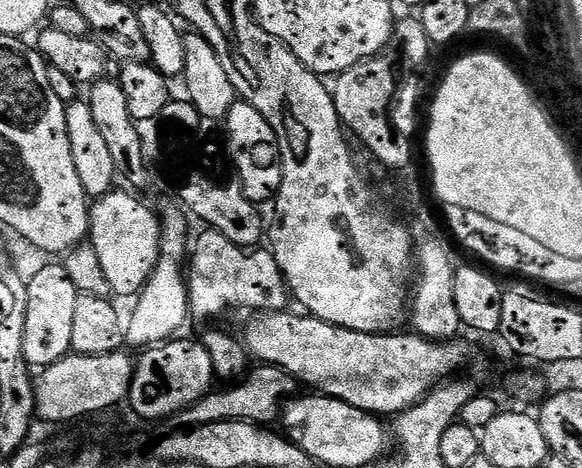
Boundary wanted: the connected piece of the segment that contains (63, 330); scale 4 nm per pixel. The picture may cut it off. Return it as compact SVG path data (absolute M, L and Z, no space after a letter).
M48 262L45 269L28 282L27 286L29 309L26 312L25 358L33 369L43 370L72 352L74 310L81 294L60 262Z

